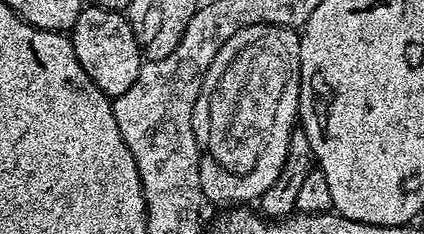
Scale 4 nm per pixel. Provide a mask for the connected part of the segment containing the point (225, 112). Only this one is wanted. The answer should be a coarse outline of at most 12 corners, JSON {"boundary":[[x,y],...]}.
{"boundary":[[240,29],[192,112],[209,202],[255,202],[300,112],[297,30]]}

